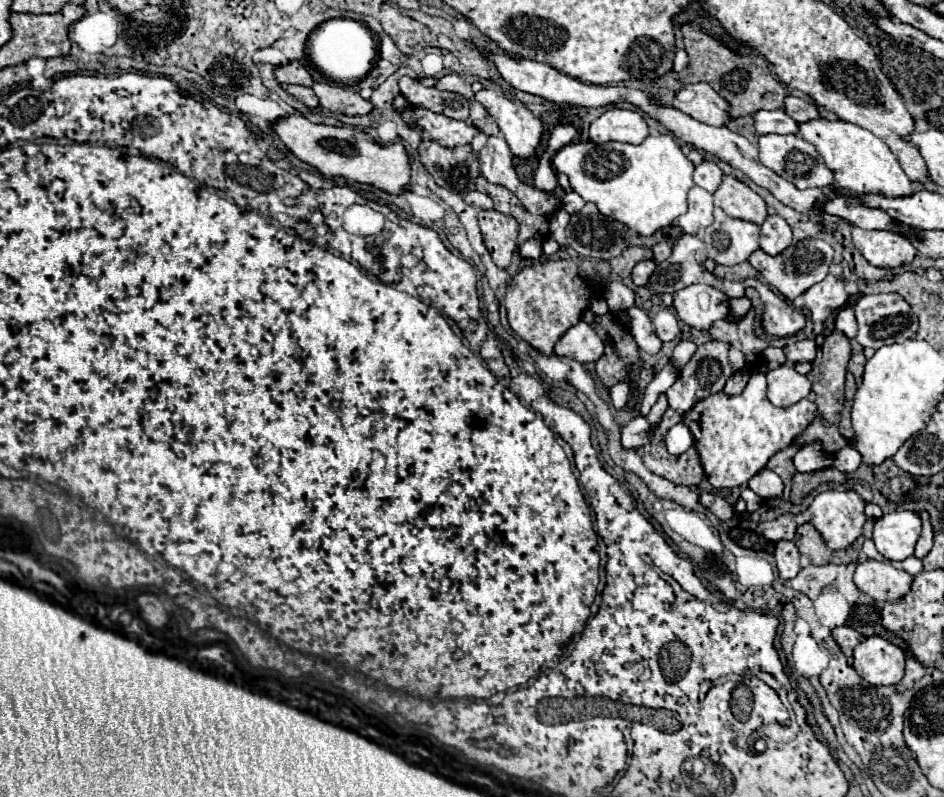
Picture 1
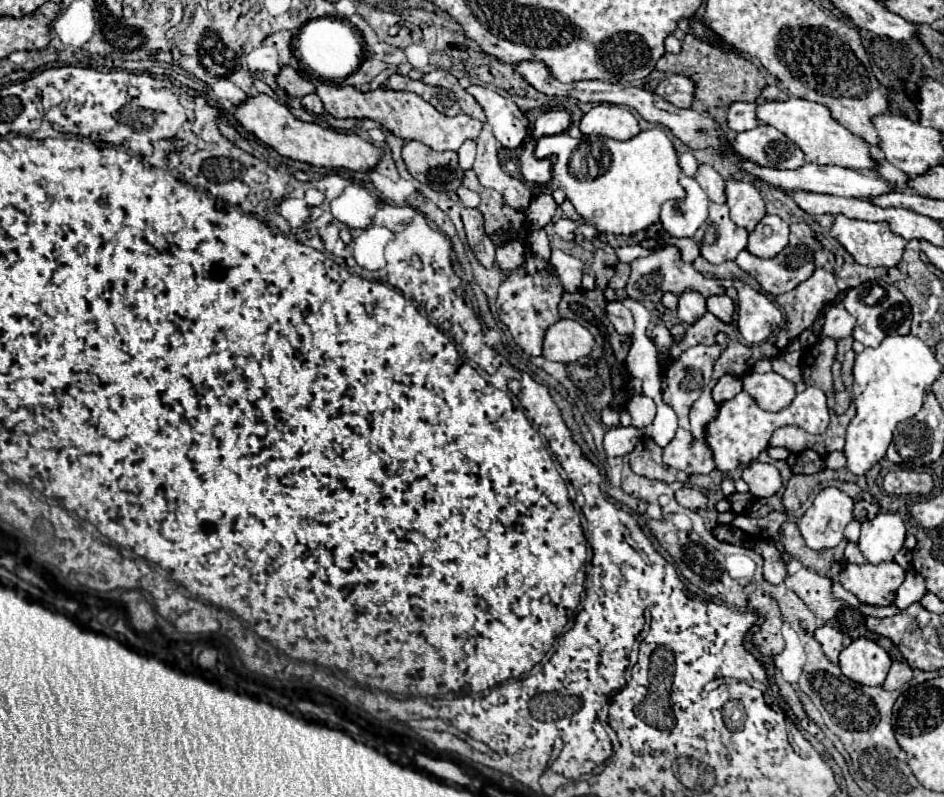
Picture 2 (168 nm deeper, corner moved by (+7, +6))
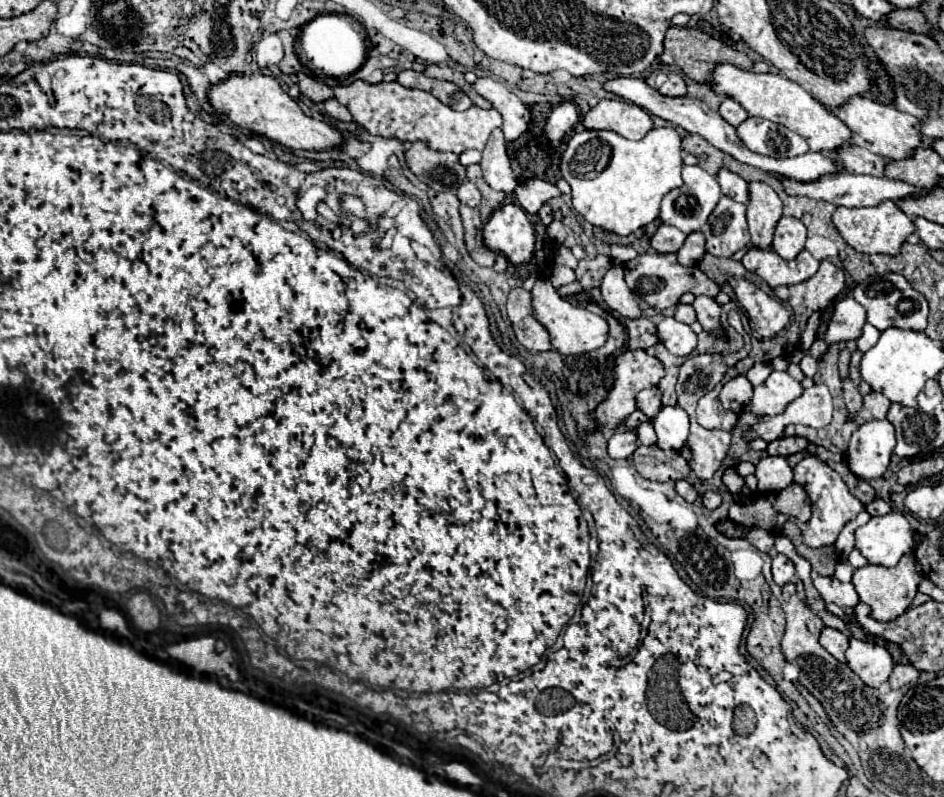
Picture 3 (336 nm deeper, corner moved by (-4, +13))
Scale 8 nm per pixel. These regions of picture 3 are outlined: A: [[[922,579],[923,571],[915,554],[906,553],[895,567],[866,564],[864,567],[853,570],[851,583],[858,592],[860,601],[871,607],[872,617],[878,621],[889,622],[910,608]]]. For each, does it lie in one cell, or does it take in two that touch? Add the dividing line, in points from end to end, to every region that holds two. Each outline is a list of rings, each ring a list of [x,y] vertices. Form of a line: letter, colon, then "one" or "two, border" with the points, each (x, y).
A: one

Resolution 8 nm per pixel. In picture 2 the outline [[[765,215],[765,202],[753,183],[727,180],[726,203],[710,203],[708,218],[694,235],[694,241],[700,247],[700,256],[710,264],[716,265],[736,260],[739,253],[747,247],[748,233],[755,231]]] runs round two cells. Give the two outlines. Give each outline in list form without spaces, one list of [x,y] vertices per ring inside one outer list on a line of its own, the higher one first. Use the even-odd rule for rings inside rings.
[[[726,181],[726,206],[735,225],[753,233],[766,215],[766,205],[759,190],[748,181]]]
[[[710,203],[708,218],[705,220],[694,241],[700,247],[700,256],[710,264],[734,261],[745,250],[748,232],[731,221],[726,203]]]

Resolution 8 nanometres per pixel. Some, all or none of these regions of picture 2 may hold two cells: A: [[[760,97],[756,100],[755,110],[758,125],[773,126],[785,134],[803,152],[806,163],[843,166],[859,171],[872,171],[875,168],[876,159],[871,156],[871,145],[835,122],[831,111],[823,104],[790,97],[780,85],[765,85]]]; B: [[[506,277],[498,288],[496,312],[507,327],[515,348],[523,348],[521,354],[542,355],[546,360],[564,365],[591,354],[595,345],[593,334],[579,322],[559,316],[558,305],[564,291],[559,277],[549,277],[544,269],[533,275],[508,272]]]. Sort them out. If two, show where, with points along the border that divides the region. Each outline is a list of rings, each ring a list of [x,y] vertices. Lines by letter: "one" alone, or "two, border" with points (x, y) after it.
A: two, border (790, 97), (775, 98), (761, 98)
B: two, border (560, 318), (545, 330), (541, 346), (542, 354)

